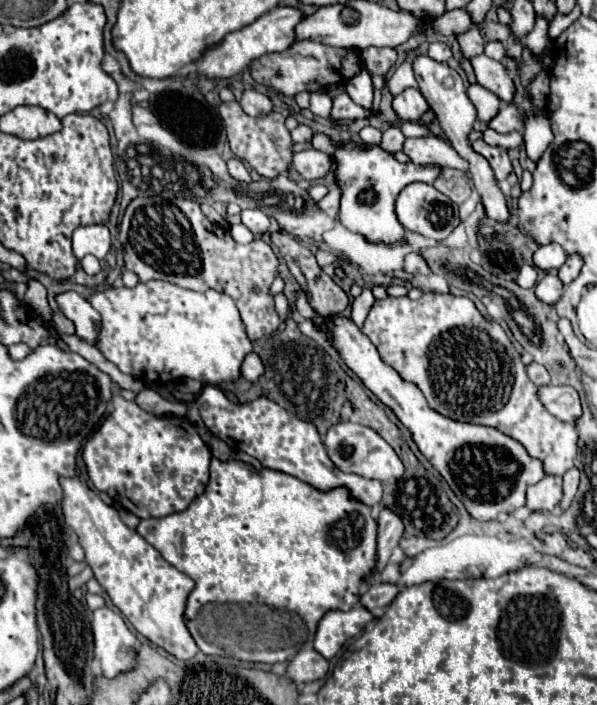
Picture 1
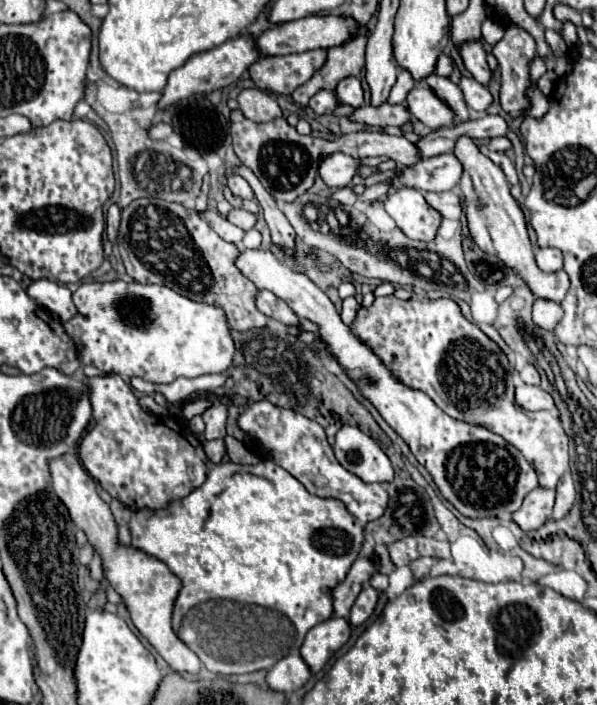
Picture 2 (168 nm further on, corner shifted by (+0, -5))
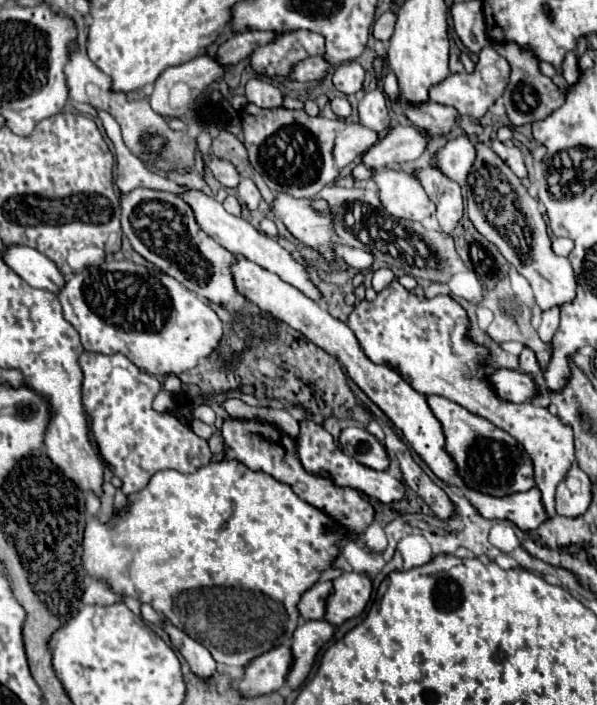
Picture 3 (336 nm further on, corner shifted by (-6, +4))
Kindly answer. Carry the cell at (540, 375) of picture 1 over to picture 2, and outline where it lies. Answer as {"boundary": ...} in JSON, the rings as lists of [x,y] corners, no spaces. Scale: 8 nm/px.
{"boundary":[[[534,365],[524,367],[524,369],[520,371],[520,377],[522,377],[522,381],[528,383],[528,385],[540,385],[540,375],[538,375],[538,371],[536,371]]]}

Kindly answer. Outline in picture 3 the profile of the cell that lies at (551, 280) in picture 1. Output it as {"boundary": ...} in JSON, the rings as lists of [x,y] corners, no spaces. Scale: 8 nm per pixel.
{"boundary":[[[550,308],[550,312],[542,312],[542,322],[538,328],[538,336],[542,342],[550,344],[556,328],[558,328],[558,320],[560,320],[560,310],[558,308]]]}

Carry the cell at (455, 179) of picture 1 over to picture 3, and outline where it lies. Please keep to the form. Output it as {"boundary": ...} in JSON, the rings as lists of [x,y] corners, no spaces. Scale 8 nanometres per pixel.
{"boundary":[[[428,166],[424,170],[414,170],[414,174],[420,178],[426,194],[436,204],[436,220],[440,224],[440,230],[444,234],[452,234],[458,220],[462,218],[462,192],[460,186],[450,180],[438,166]]]}

